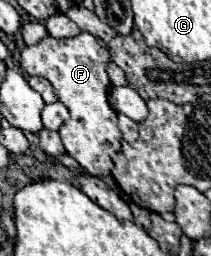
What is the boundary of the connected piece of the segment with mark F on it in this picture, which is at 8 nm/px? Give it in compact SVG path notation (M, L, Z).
M78 34L74 38L56 40L46 36L34 46L26 46L20 52L20 66L28 76L46 78L54 90L58 100L70 110L70 120L60 128L60 136L66 152L80 162L92 176L110 176L112 154L120 148L120 128L118 114L108 104L108 72L106 66L110 62L110 52L98 44L92 34Z

